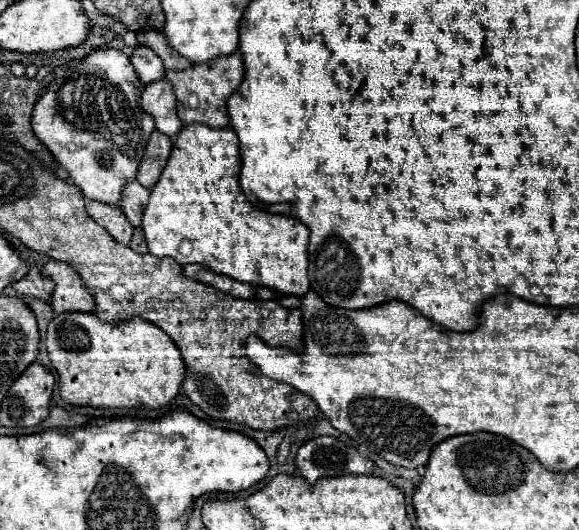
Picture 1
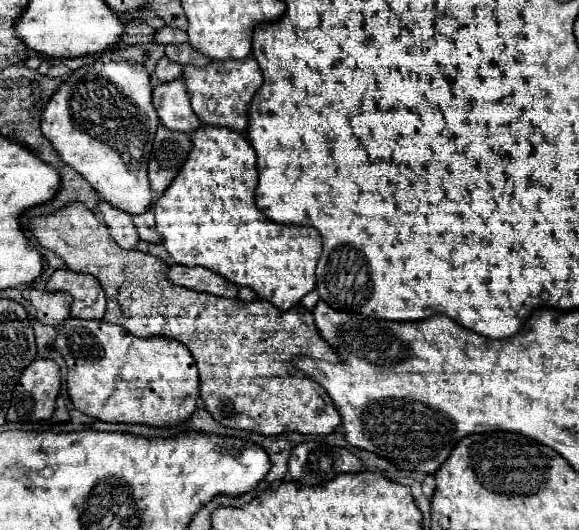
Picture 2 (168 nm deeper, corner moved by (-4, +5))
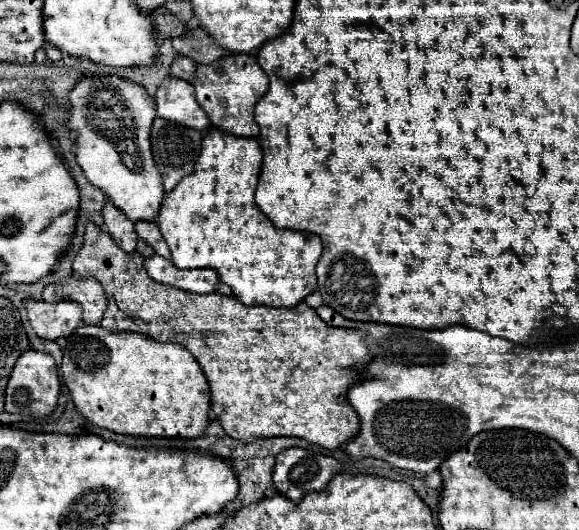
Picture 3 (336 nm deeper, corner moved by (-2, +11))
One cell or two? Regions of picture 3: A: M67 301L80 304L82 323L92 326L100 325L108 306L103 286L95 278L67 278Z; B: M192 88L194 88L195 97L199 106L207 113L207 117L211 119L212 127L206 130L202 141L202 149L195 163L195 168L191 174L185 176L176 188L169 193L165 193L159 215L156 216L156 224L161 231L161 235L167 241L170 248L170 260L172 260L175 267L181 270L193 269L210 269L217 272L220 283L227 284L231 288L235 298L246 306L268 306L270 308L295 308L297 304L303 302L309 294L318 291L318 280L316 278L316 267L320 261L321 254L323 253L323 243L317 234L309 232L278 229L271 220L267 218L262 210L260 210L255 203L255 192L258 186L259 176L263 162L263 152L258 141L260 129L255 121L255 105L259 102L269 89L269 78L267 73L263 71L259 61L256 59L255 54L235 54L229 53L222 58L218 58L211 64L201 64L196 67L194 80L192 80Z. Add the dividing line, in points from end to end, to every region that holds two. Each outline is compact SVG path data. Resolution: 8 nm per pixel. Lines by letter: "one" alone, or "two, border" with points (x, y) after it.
A: one
B: two, border (212, 127), (217, 126), (235, 135), (255, 137), (257, 139)

